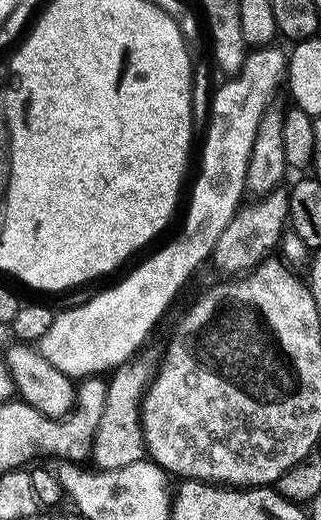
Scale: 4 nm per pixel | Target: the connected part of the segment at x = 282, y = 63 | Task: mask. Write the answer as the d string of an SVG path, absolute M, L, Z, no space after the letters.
M281 45L262 47L246 58L238 75L218 89L213 99L213 120L209 123L205 152L201 155L201 176L193 187L189 216L181 236L158 253L158 260L149 259L142 267L135 268L133 275L127 276L118 287L95 296L82 307L73 307L62 315L60 312L54 318L47 337L40 341L39 350L59 373L74 381L84 381L108 376L118 367L126 366L148 341L149 334L160 325L161 318L173 303L172 293L161 291L160 267L165 270L166 285L177 291L188 285L189 278L204 263L210 262L215 245L219 245L219 237L223 237L243 206L241 198L247 195L247 169L255 149L255 137L259 137L263 117L274 106L277 90L280 87L282 90L286 82L288 69L289 55Z

